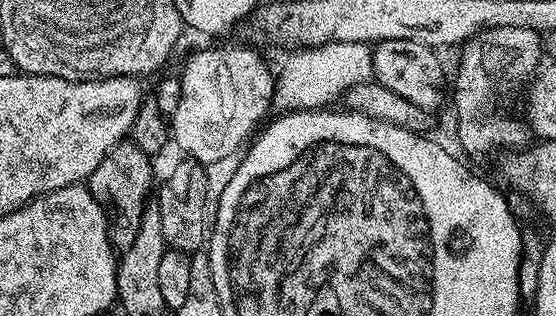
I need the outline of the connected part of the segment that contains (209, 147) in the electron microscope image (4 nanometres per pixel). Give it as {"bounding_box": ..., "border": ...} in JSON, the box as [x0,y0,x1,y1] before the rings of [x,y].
{"bounding_box":[169,47,276,165],"border":[[[231,47],[228,51],[199,51],[196,55],[189,56],[181,71],[180,103],[169,117],[170,138],[183,150],[184,156],[204,165],[236,154],[240,150],[238,147],[242,148],[252,138],[256,128],[264,122],[263,114],[272,110],[276,82],[273,71],[247,47]]]}

